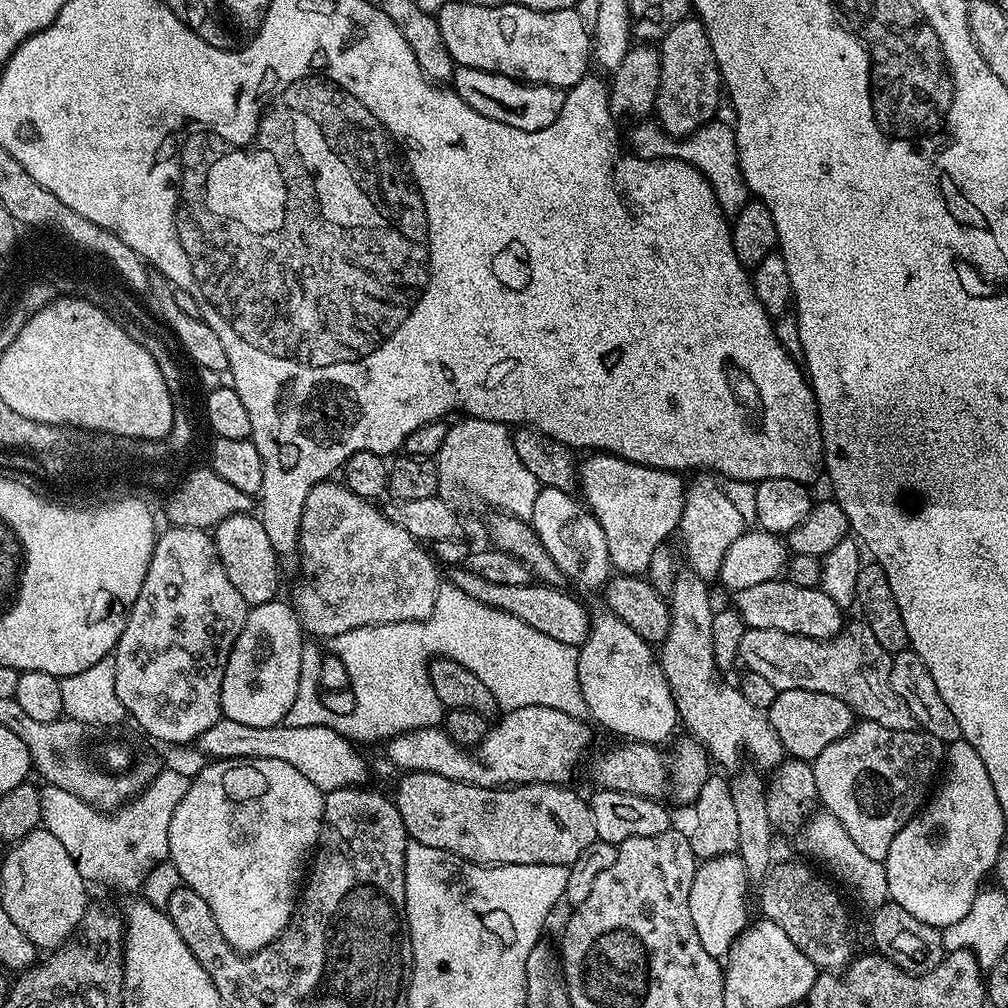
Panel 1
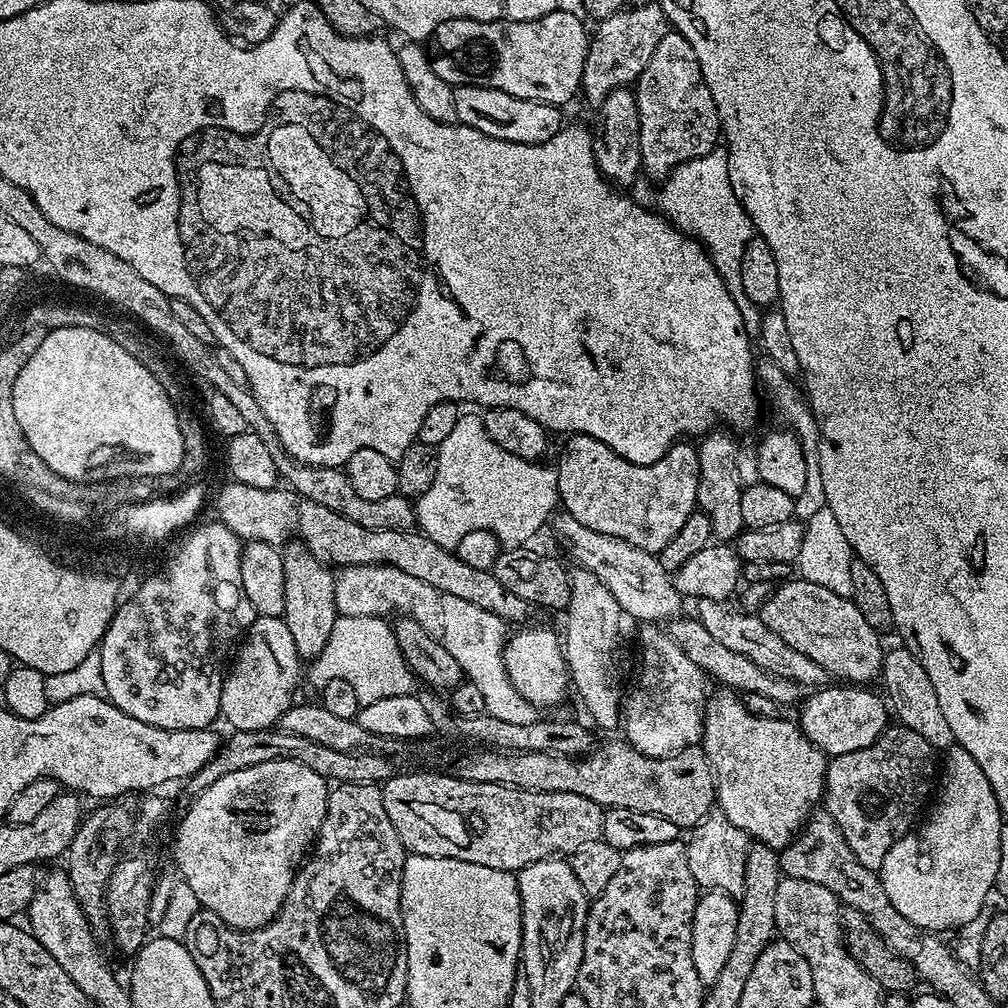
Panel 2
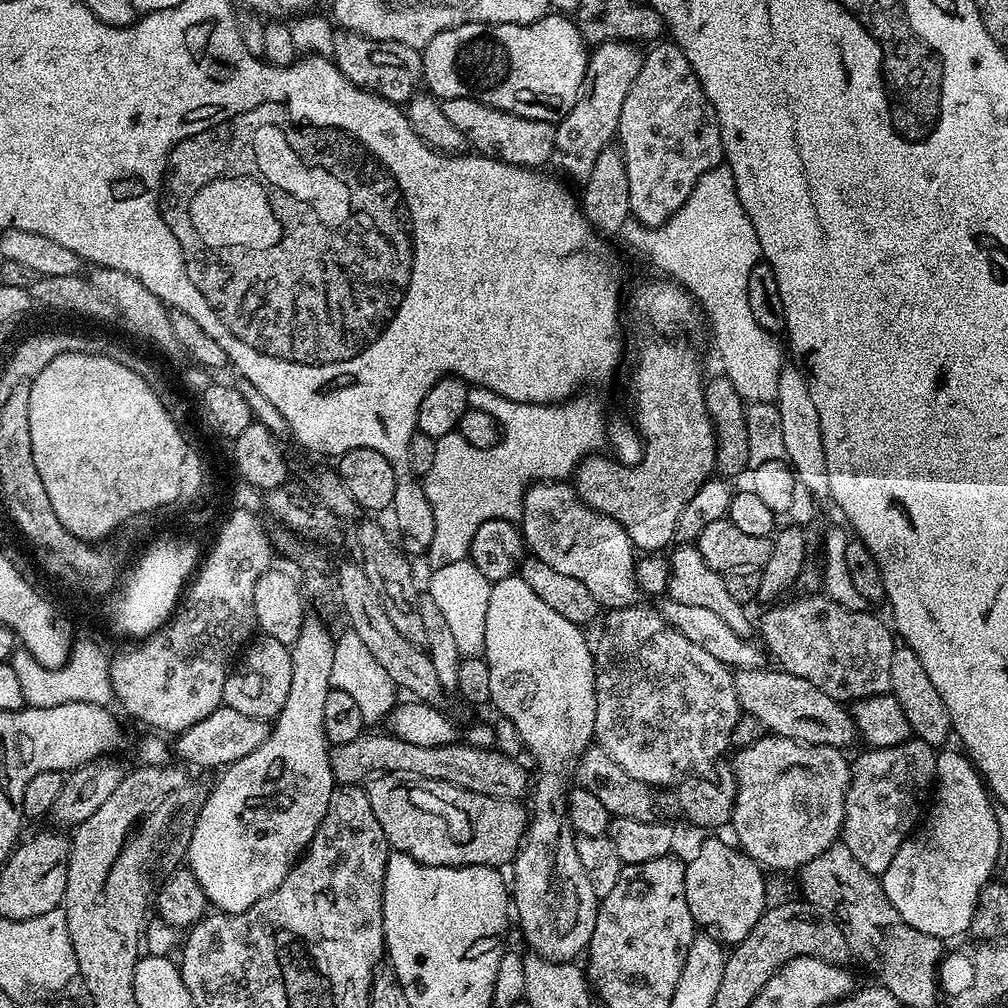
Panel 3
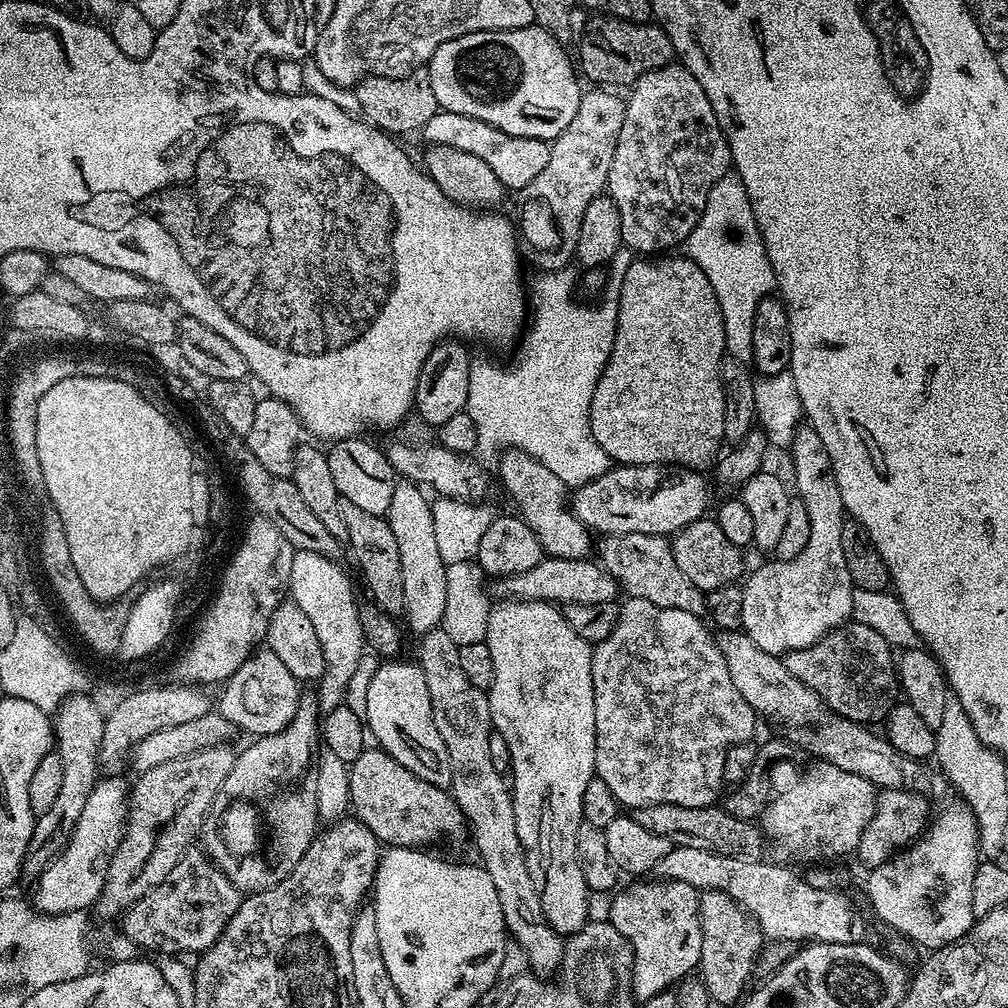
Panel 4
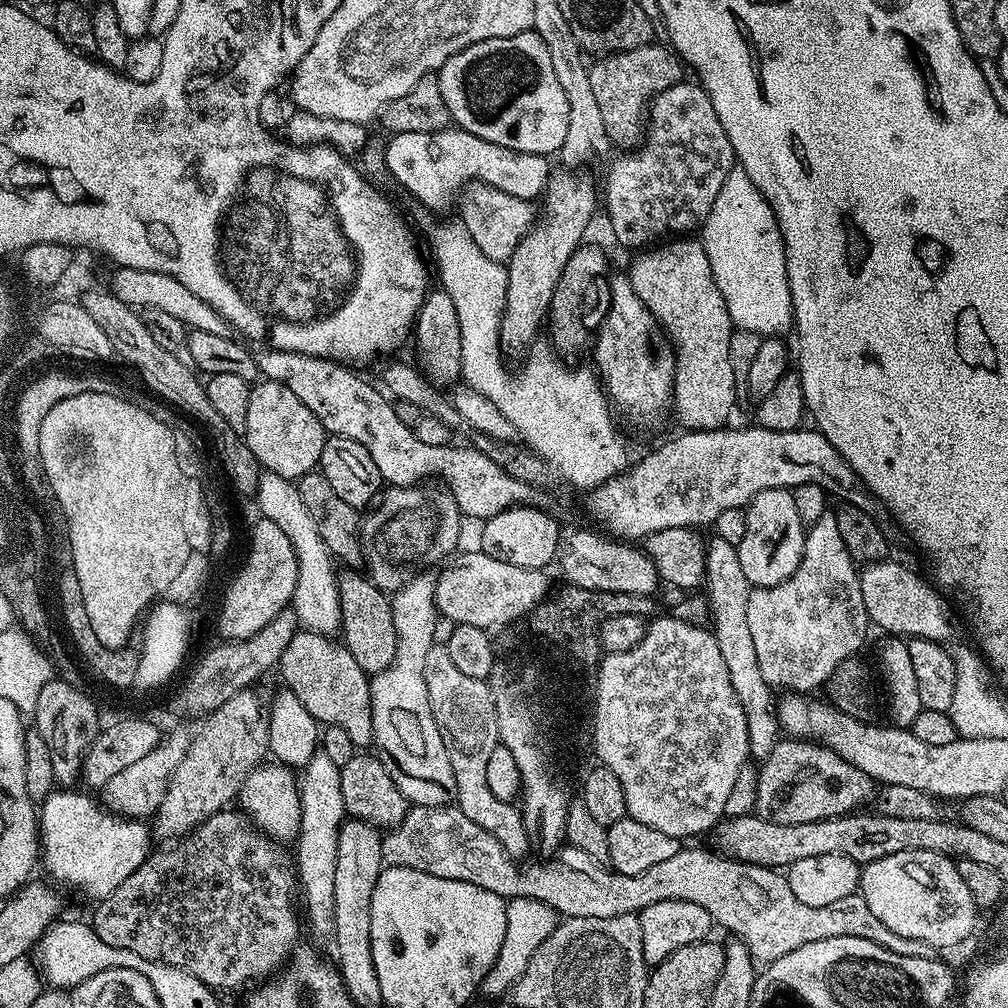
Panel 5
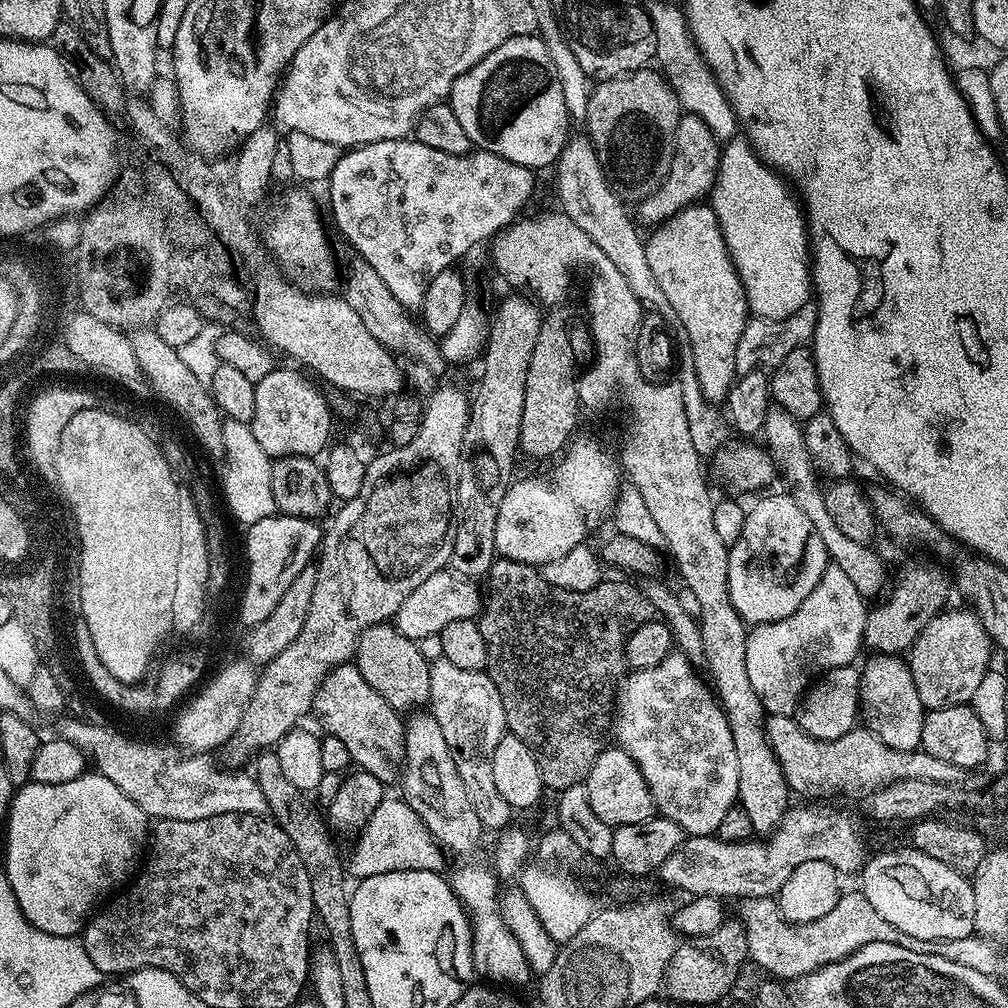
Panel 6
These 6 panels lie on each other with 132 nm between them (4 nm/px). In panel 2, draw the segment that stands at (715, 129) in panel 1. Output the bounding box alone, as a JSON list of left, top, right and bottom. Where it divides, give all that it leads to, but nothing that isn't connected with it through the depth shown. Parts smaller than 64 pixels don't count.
[655,146,761,334]

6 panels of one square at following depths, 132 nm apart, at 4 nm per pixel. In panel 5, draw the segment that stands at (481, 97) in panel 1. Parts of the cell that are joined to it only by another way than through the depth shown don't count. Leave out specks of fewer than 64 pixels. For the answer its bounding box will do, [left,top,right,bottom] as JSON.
[384,126,548,208]

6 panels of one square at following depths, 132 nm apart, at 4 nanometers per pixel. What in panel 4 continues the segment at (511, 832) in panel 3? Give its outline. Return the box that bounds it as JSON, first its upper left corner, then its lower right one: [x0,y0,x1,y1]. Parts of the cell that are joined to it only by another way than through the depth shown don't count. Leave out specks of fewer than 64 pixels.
[348,747,466,848]

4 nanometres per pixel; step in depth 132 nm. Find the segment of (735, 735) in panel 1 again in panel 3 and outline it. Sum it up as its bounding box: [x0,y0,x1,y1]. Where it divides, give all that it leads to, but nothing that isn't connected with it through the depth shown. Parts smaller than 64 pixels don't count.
[730,734,852,872]

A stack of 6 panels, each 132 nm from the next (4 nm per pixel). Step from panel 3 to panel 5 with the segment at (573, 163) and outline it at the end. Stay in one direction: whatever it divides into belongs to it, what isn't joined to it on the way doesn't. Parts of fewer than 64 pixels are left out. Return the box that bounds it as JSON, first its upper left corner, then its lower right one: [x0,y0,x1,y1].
[500,170,596,357]

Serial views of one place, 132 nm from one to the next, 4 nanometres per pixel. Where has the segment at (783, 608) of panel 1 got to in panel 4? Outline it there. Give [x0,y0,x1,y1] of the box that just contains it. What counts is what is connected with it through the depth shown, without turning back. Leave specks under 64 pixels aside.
[783,622,898,726]

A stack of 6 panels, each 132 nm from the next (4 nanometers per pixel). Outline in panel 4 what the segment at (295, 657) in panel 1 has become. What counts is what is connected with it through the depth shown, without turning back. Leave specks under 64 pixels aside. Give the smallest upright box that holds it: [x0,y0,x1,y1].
[218,650,302,737]

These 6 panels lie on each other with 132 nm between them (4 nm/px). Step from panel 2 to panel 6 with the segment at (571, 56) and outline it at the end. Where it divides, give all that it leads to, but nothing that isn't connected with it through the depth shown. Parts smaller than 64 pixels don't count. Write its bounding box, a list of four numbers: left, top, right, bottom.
[450,35,570,170]

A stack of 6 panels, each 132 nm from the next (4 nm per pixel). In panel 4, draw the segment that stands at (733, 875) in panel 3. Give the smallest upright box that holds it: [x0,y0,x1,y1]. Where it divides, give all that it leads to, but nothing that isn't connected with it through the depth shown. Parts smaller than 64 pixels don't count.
[698,890,766,1005]

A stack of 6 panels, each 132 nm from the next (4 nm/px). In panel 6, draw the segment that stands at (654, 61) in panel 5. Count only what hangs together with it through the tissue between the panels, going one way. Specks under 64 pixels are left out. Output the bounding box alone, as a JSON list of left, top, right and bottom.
[583,67,682,202]

